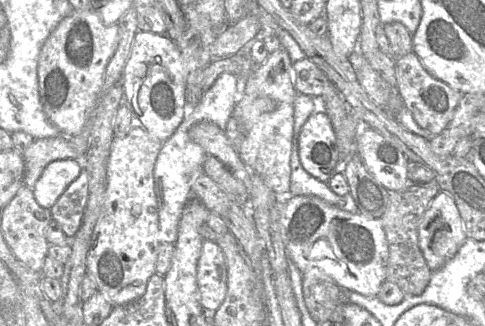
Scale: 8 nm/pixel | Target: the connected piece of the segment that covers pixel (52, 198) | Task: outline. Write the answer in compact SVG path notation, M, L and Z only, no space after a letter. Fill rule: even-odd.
M74 159L55 160L49 163L32 188L38 204L50 209L81 172L82 168Z

